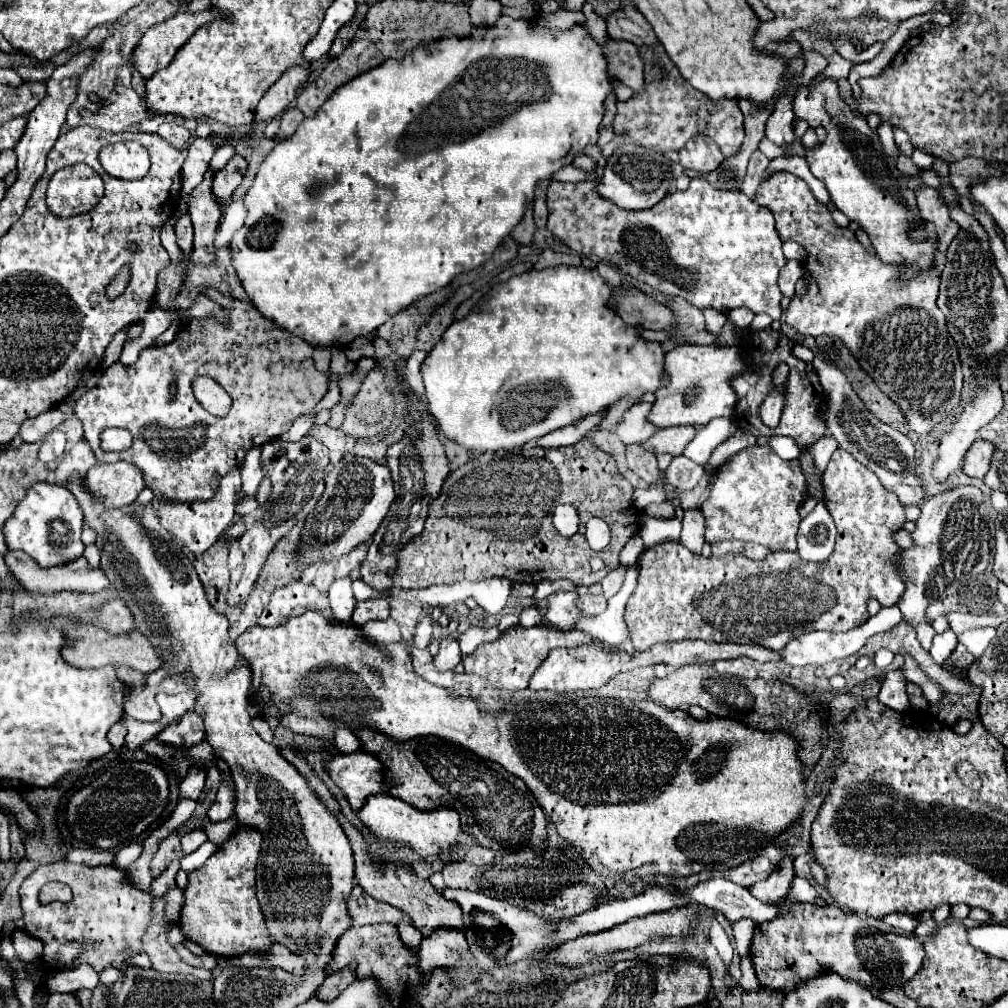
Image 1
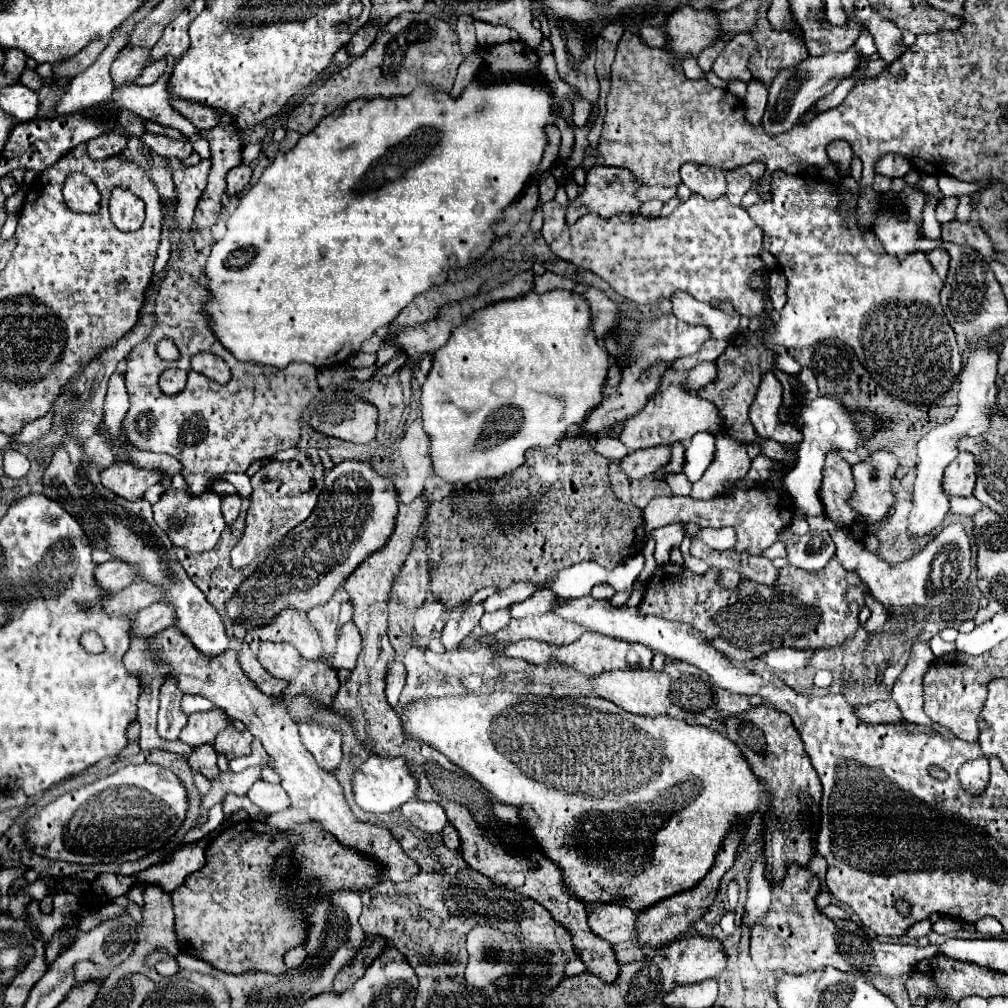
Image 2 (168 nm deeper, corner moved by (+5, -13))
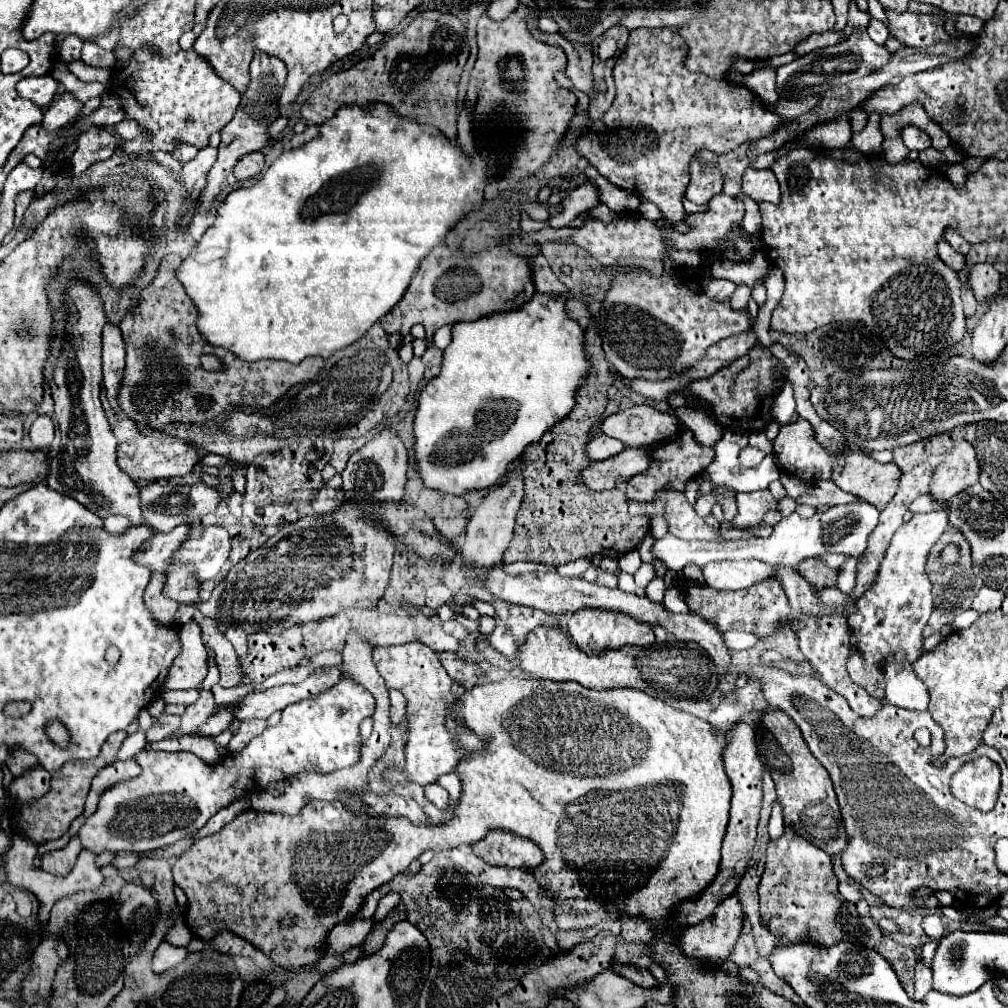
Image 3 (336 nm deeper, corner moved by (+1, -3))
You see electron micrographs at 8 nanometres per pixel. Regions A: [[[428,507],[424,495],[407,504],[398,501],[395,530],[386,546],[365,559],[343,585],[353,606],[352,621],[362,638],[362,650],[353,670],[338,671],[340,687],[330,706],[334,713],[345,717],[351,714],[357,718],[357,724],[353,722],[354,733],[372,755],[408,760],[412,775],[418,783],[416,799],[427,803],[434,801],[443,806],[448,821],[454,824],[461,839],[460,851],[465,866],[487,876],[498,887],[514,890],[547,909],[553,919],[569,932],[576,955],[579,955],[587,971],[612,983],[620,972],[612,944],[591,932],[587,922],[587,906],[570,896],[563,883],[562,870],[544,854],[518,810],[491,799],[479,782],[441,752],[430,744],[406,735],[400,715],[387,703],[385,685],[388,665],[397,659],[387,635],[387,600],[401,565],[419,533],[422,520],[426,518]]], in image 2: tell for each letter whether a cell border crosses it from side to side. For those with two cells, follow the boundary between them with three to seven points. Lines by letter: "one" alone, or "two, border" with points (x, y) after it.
A: one

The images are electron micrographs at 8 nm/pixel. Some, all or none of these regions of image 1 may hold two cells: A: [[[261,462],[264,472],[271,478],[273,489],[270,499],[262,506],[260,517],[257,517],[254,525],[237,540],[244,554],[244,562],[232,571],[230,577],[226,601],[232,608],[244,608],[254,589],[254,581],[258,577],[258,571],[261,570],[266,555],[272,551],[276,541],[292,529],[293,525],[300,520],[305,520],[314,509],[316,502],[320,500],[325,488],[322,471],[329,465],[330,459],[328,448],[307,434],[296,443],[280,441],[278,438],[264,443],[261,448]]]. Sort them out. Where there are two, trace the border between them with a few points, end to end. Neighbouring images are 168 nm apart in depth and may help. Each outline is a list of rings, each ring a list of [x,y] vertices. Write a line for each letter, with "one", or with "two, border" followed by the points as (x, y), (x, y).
A: one

